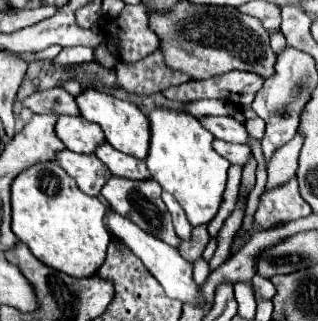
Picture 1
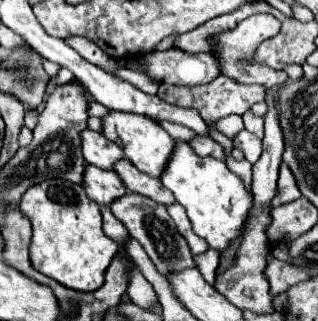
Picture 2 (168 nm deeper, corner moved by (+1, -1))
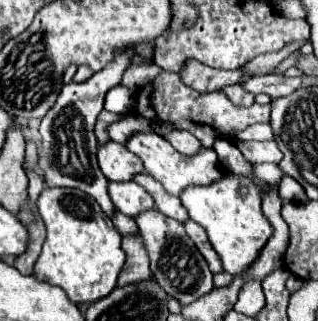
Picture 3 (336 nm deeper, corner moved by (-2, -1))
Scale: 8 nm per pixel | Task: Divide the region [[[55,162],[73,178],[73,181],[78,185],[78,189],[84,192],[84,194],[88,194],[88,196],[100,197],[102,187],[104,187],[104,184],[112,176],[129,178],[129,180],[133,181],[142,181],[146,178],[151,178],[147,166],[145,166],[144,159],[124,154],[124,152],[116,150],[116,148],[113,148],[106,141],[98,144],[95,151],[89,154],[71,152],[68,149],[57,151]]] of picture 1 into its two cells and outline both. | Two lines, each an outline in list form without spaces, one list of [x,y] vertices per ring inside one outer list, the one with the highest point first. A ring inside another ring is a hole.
[[[102,142],[96,146],[93,152],[97,158],[107,166],[109,173],[121,178],[129,178],[133,181],[142,181],[151,178],[144,159],[136,158],[124,152],[120,152],[109,145],[108,142]]]
[[[68,149],[56,152],[55,162],[60,165],[84,194],[100,197],[100,191],[109,178],[107,166],[93,153],[77,153]]]

